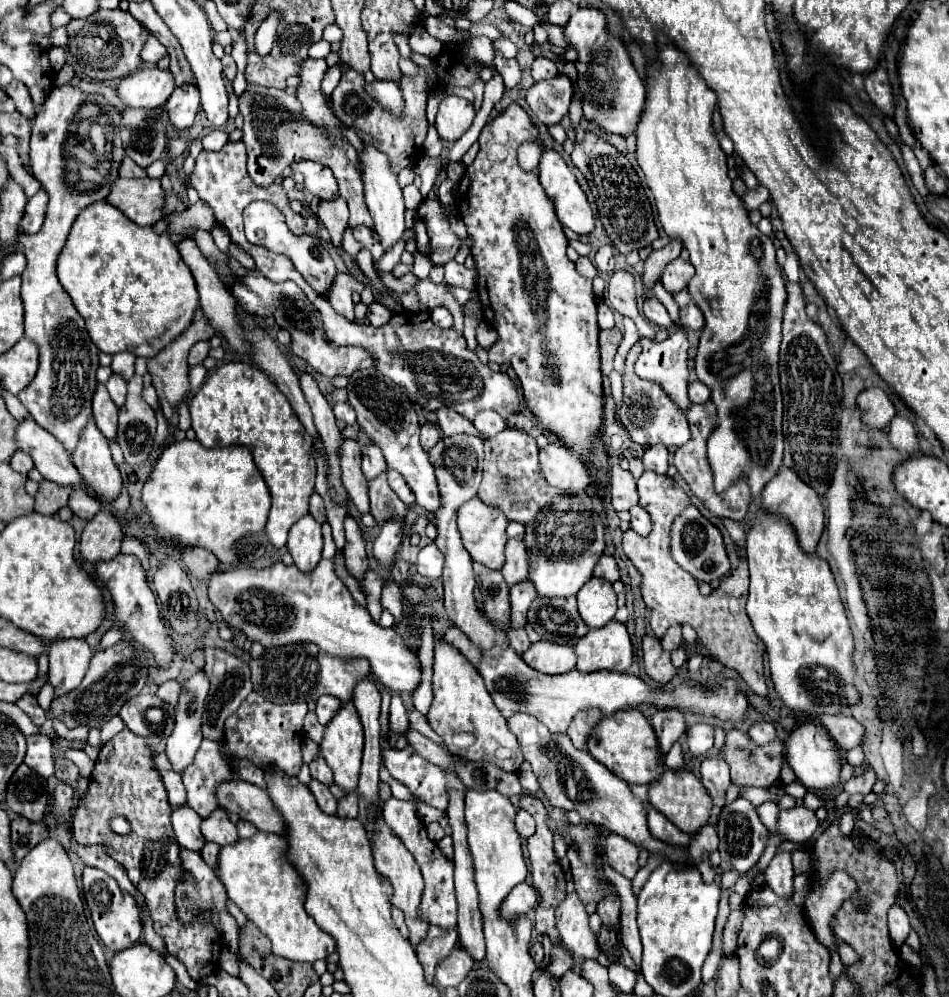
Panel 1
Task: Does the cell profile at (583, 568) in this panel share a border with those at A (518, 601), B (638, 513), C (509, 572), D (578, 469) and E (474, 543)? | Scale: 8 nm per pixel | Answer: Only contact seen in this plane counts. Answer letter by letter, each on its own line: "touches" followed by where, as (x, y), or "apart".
A: touches (533, 586)
B: apart
C: touches (527, 557)
D: touches (548, 482)
E: touches (493, 507)

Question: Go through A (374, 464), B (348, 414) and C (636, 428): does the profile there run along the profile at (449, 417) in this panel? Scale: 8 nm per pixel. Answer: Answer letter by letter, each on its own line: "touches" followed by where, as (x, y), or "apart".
A: apart
B: apart
C: apart

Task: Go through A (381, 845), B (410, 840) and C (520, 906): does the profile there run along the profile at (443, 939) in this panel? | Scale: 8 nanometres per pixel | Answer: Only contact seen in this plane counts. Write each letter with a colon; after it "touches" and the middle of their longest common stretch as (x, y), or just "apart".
A: touches (424, 937)
B: touches (443, 928)
C: apart

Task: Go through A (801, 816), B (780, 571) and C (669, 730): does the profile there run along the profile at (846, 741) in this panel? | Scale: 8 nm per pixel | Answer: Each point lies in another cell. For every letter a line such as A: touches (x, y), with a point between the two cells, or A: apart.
A: apart
B: touches (834, 714)
C: apart

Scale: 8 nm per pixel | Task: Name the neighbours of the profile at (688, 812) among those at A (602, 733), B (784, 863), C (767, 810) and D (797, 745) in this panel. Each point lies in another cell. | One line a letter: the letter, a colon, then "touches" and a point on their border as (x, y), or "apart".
A: touches (658, 778)
B: apart
C: apart
D: apart

